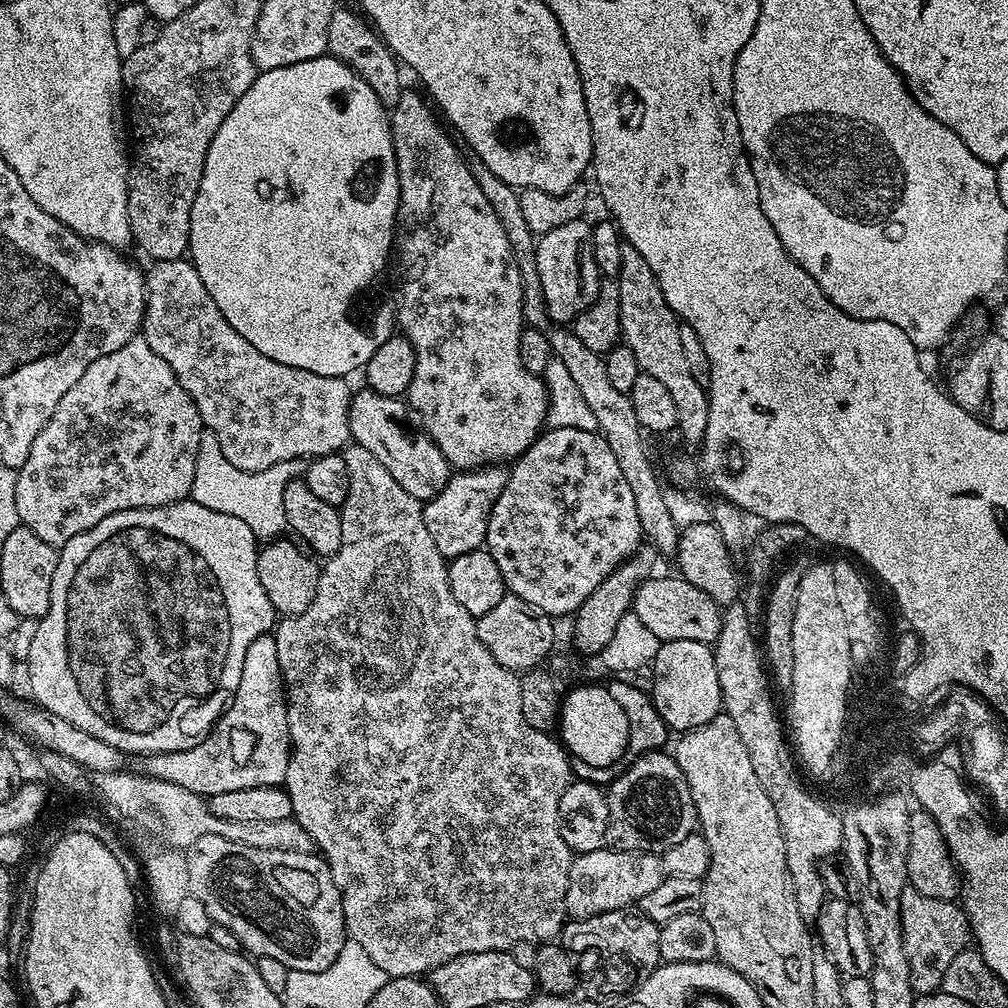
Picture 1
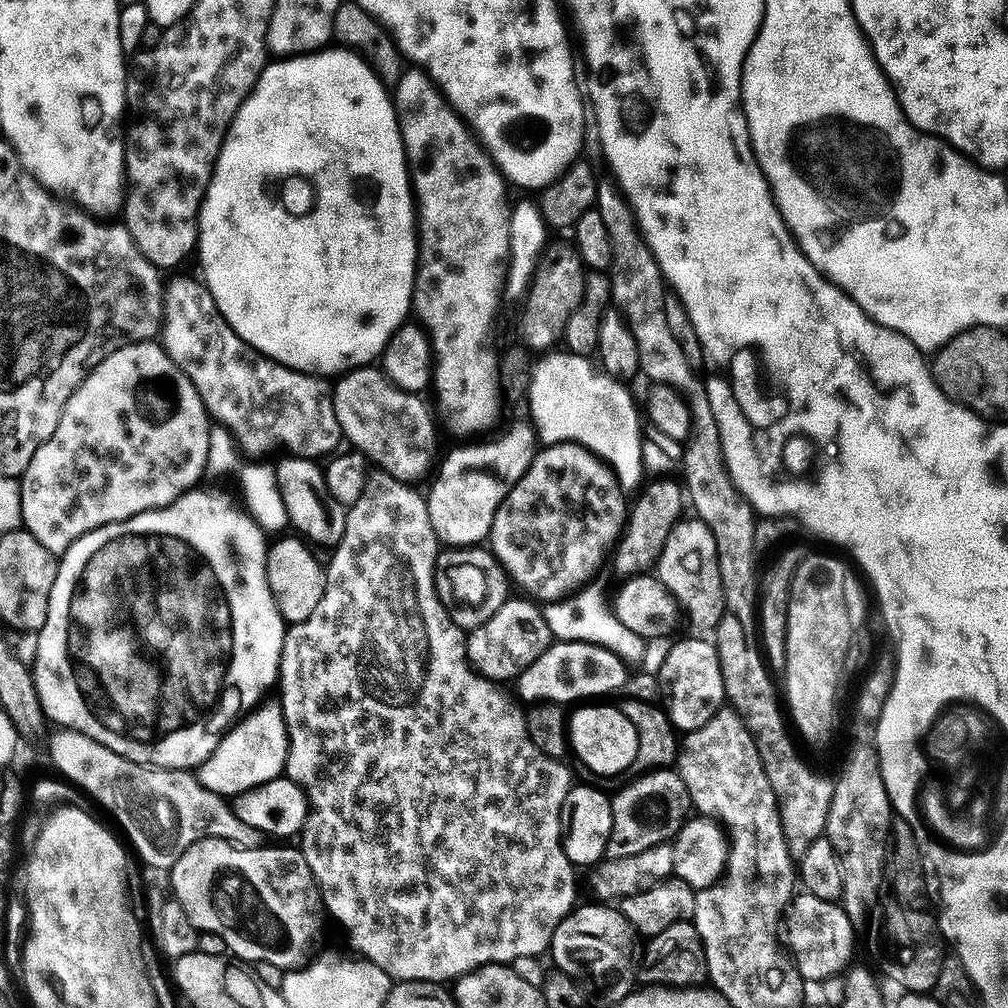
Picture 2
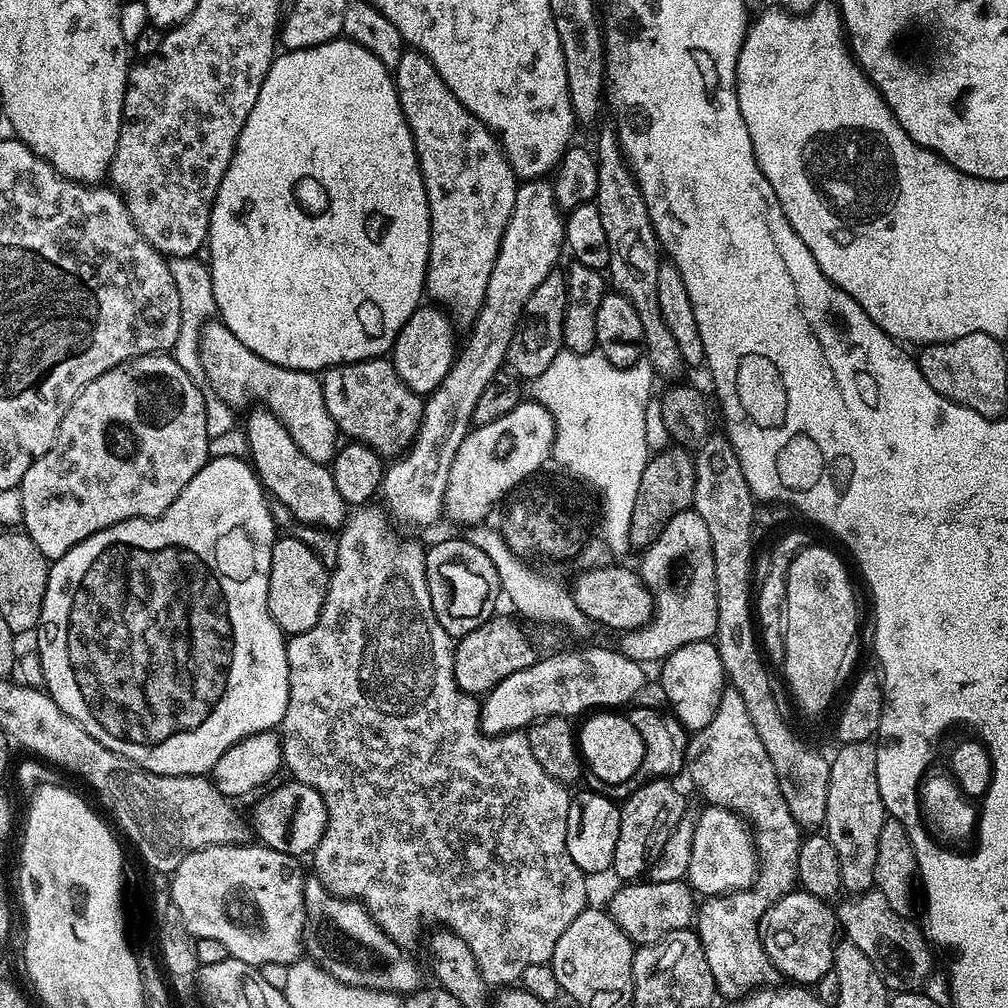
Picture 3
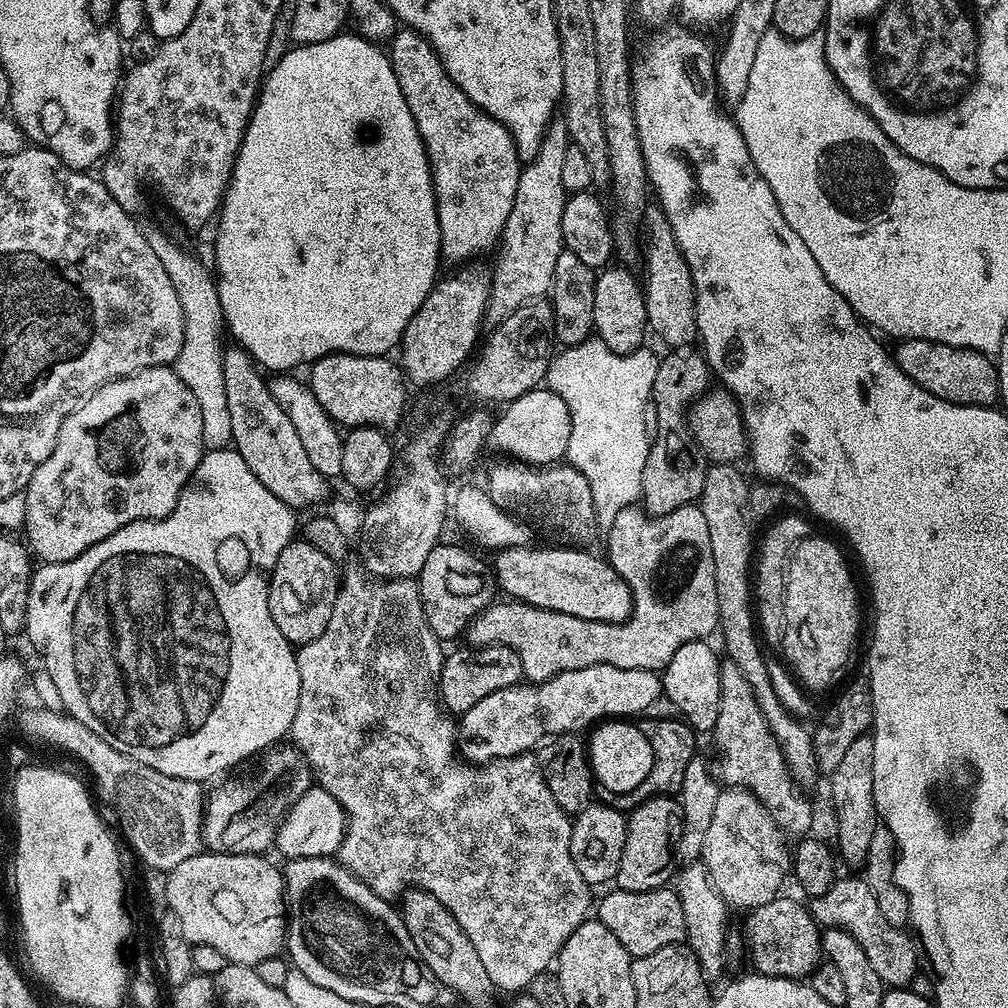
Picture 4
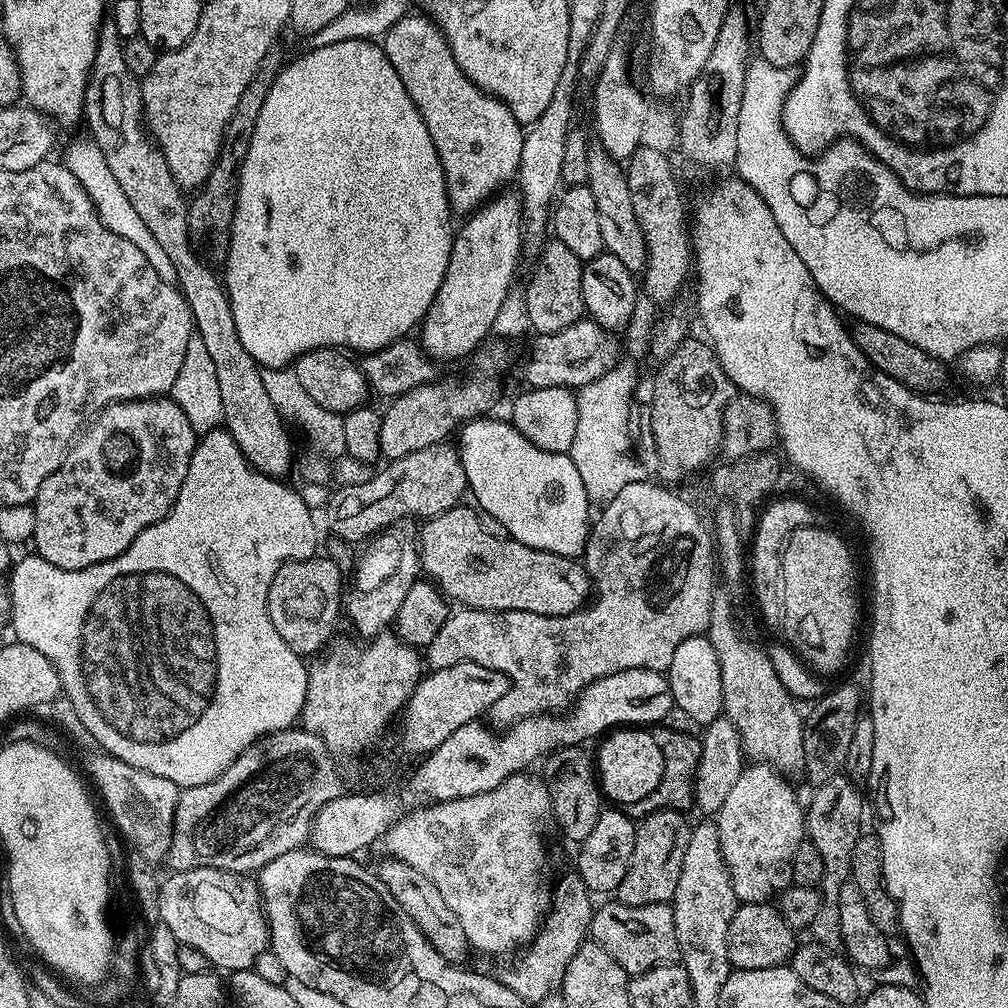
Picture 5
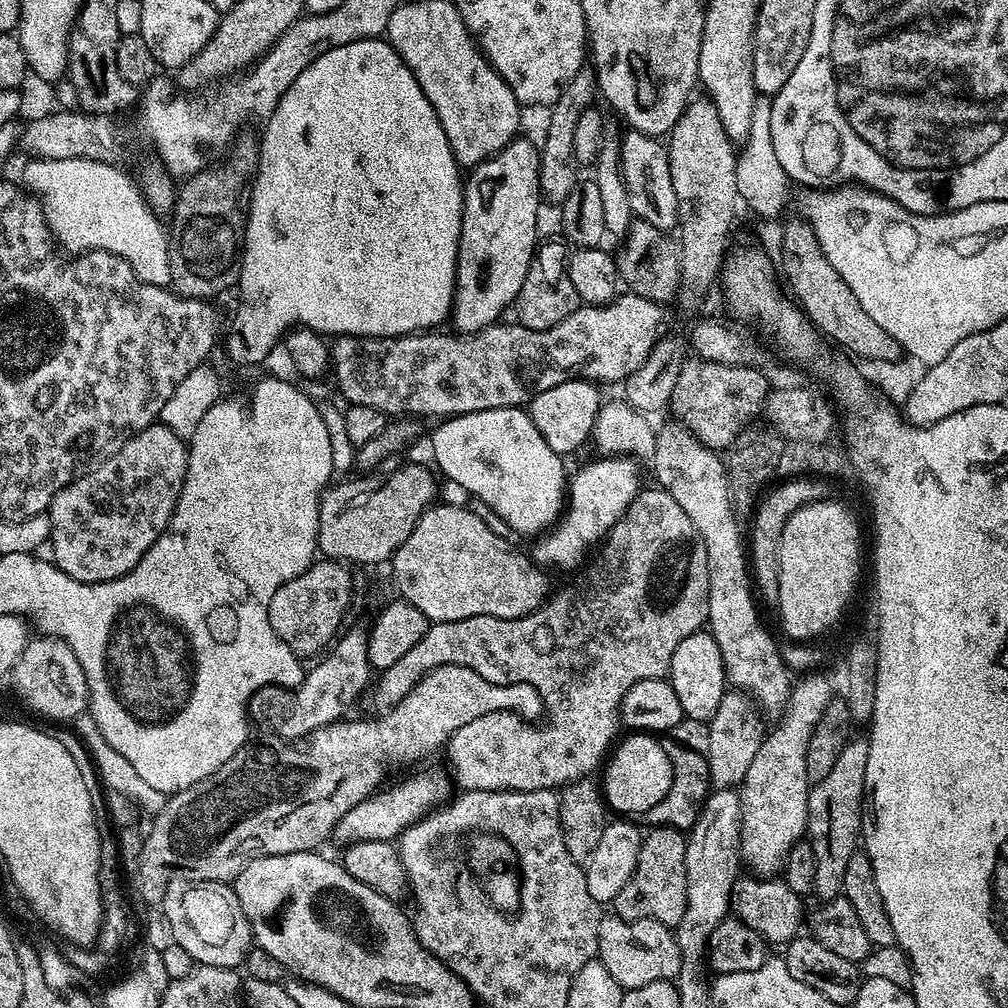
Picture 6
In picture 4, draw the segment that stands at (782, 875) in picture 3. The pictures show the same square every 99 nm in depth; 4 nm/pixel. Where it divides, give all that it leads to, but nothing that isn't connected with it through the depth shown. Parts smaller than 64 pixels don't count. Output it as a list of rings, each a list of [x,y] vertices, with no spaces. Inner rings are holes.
[[[729,659],[720,665],[720,705],[715,736],[716,748],[720,751],[719,779],[725,785],[739,786],[757,796],[781,832],[793,832],[796,838],[803,837],[812,824],[812,810],[807,800],[800,796],[801,789],[788,772],[780,741],[770,730],[754,698],[754,690],[750,690],[750,682],[746,682],[746,674],[742,674],[742,670]]]

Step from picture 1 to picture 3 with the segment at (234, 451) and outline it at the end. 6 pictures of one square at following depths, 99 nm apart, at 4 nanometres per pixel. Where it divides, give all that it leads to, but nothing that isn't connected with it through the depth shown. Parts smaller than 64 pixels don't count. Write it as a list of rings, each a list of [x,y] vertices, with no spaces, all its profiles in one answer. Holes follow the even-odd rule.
[[[213,318],[201,327],[200,362],[207,387],[212,387],[209,388],[211,395],[220,398],[228,408],[241,410],[255,404],[267,408],[282,426],[286,426],[290,438],[294,438],[294,446],[298,446],[306,458],[327,465],[336,455],[338,429],[334,418],[330,418],[330,410],[326,410],[319,375],[266,362],[254,354],[254,350],[242,346],[219,318]]]

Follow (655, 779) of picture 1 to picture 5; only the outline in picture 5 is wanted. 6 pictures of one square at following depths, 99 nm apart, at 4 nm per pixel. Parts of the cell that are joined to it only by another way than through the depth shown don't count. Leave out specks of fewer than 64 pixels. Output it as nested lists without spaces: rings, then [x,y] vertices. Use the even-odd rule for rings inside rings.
[[[667,808],[643,817],[636,826],[634,854],[626,870],[626,878],[616,888],[614,896],[626,906],[650,906],[667,904],[678,886],[678,874],[682,874],[682,854],[686,854],[686,842],[690,842],[692,828],[684,821],[684,812]]]

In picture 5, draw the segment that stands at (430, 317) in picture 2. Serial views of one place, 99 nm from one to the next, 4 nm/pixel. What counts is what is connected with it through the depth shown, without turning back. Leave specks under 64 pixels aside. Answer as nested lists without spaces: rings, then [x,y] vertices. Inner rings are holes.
[[[403,16],[398,22],[394,22],[394,26],[390,26],[390,30],[382,38],[382,47],[386,58],[390,58],[390,66],[398,70],[398,78],[402,78],[406,94],[410,94],[410,102],[414,102],[418,114],[422,114],[422,122],[426,122],[430,138],[434,138],[434,150],[438,150],[438,158],[442,162],[448,203],[451,204],[453,213],[475,212],[485,201],[496,196],[507,185],[504,183],[511,176],[513,179],[519,173],[525,129],[497,96],[483,92],[474,82],[470,82],[470,78],[466,78],[458,62],[454,62],[454,54],[442,30],[431,16]]]

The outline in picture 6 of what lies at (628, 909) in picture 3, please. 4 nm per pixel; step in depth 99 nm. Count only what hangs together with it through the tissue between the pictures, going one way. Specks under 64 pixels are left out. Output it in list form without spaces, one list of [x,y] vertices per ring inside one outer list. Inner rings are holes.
[[[604,914],[598,926],[598,959],[610,970],[614,982],[627,990],[647,986],[659,980],[675,981],[680,975],[682,958],[676,933],[662,922],[653,920],[623,920],[615,914]]]

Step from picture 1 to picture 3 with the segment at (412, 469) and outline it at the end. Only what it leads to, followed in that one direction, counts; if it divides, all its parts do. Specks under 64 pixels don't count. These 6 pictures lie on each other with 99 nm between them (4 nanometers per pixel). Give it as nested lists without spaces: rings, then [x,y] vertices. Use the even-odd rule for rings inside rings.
[[[377,358],[359,360],[353,364],[335,364],[323,373],[320,385],[326,398],[326,410],[330,410],[330,418],[334,418],[337,429],[343,435],[345,432],[353,441],[370,445],[382,458],[396,458],[407,452],[416,431],[420,429],[424,400],[409,390],[402,378],[398,378],[391,359]]]

